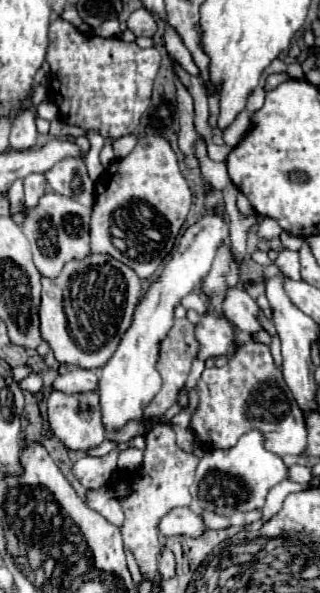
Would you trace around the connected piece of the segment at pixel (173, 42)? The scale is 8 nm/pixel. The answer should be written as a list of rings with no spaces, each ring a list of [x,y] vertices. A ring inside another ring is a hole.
[[[166,24],[164,40],[166,40],[166,50],[168,50],[168,54],[170,54],[170,56],[174,56],[186,72],[190,72],[190,74],[198,72],[198,68],[196,68],[196,64],[194,64],[194,60],[192,60],[190,52],[184,48],[184,44],[182,44],[182,40],[176,36],[174,28],[170,28],[168,24]]]

